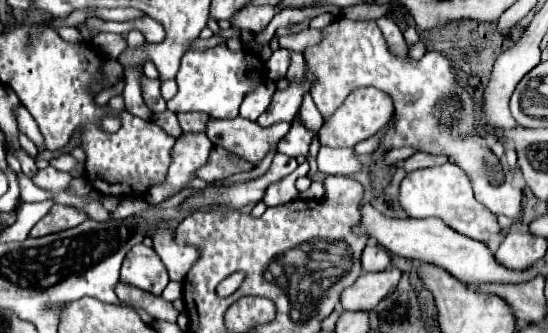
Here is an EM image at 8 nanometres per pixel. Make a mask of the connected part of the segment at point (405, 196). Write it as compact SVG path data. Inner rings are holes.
M442 164L442 166L414 170L414 172L406 174L406 178L400 182L398 202L410 218L436 216L452 230L456 230L472 240L484 242L484 244L488 244L490 238L500 234L500 230L502 230L496 216L474 198L470 178L456 164Z

